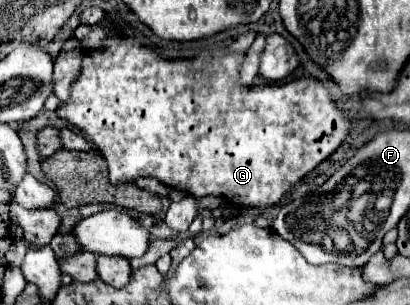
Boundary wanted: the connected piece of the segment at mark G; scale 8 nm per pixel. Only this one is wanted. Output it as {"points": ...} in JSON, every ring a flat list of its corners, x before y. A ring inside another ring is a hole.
{"points":[[116,36,112,38,112,42,102,48,102,50,90,50,84,54,84,62,82,62,82,72,78,76,78,80,72,84,72,98,68,104,62,104,62,108,58,108,58,116,68,120,72,126,80,128,86,138,100,150,100,154,104,156,104,160,108,162,108,170,110,170,110,182,136,182,140,176,152,176,158,178,160,182,164,182,170,188,176,188,184,194,196,196,196,198,204,198,208,194,214,196,222,196,226,200,230,200,232,204,238,204,242,208,254,210,254,212,266,212,270,208,274,208,280,198,284,196,286,190,290,190,296,182,300,182,302,176,306,176,310,170,314,170,320,162,324,162,340,144,342,140,350,134,352,128,352,118,342,112,328,96,328,90,312,80,312,78,300,78,300,80,292,80,284,86,264,86,264,88,246,88,238,84,238,66,242,62,244,54,228,54,224,50,212,52,210,56,198,56,196,60,176,60,176,62,168,62,162,60,152,48,144,48,140,46,134,38,128,36],[234,94,240,96,240,100,244,100,242,104,234,104]]}

